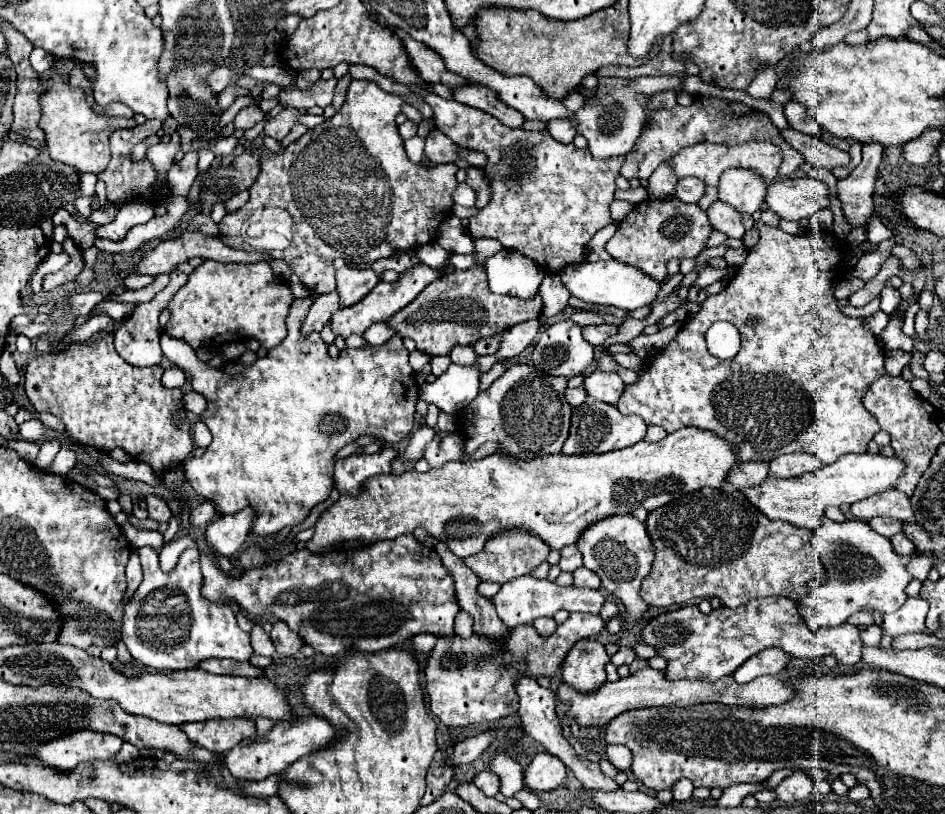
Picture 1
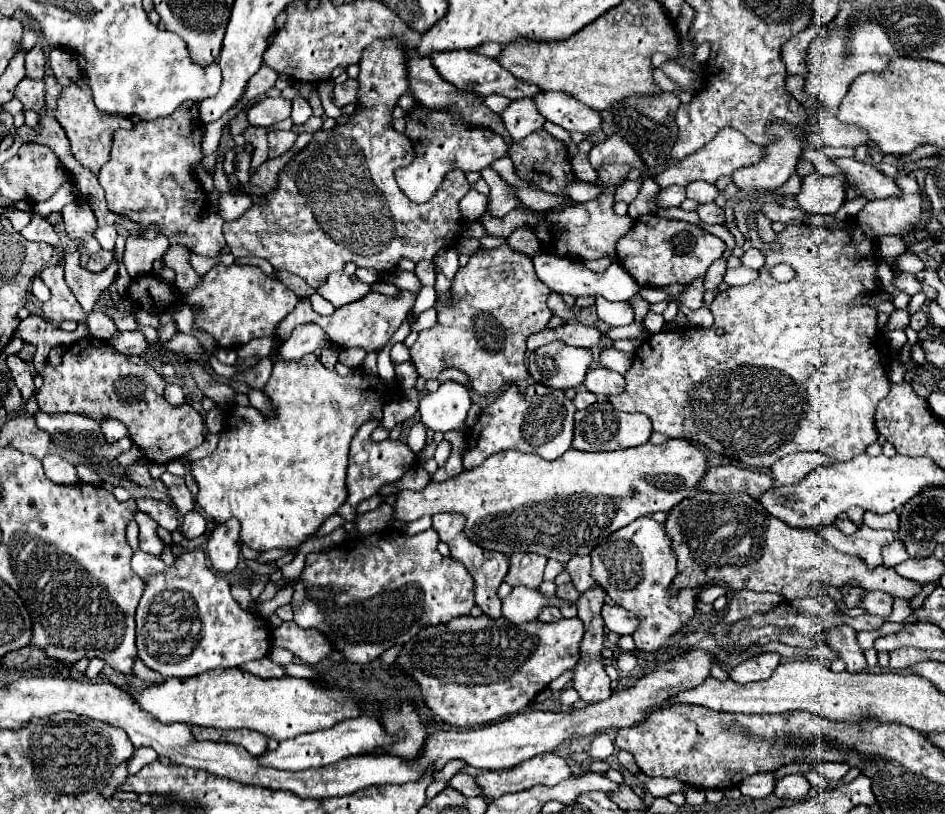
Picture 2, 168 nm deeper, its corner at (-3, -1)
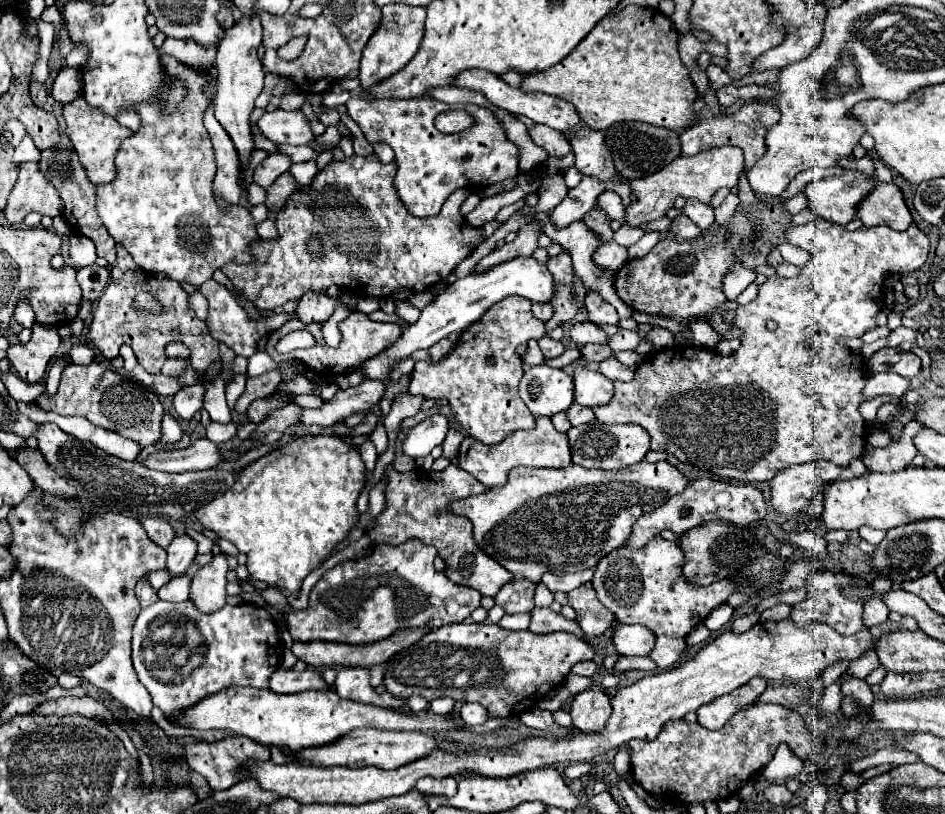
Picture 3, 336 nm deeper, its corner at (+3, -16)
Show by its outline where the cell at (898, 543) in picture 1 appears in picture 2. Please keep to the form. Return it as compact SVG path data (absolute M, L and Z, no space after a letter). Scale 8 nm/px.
M893 541L883 549L883 567L895 567L907 559L907 551L903 549L901 541Z

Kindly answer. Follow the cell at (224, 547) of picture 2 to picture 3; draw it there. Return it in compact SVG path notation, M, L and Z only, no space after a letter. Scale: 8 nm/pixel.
M219 552L209 564L199 568L191 580L191 600L201 612L215 612L225 606L225 586L227 586L227 554Z

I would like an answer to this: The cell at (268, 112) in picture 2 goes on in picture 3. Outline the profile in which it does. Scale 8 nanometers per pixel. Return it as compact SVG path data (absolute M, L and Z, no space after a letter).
M281 108L273 112L265 112L259 122L259 130L267 140L275 144L309 144L313 140L311 128L303 116L301 110L297 112L285 112Z

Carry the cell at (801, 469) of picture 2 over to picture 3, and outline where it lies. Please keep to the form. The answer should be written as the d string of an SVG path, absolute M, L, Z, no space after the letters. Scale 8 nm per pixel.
M827 460L789 466L771 480L771 504L779 514L799 516L809 508L813 494L825 482L837 480L841 472L839 466Z

